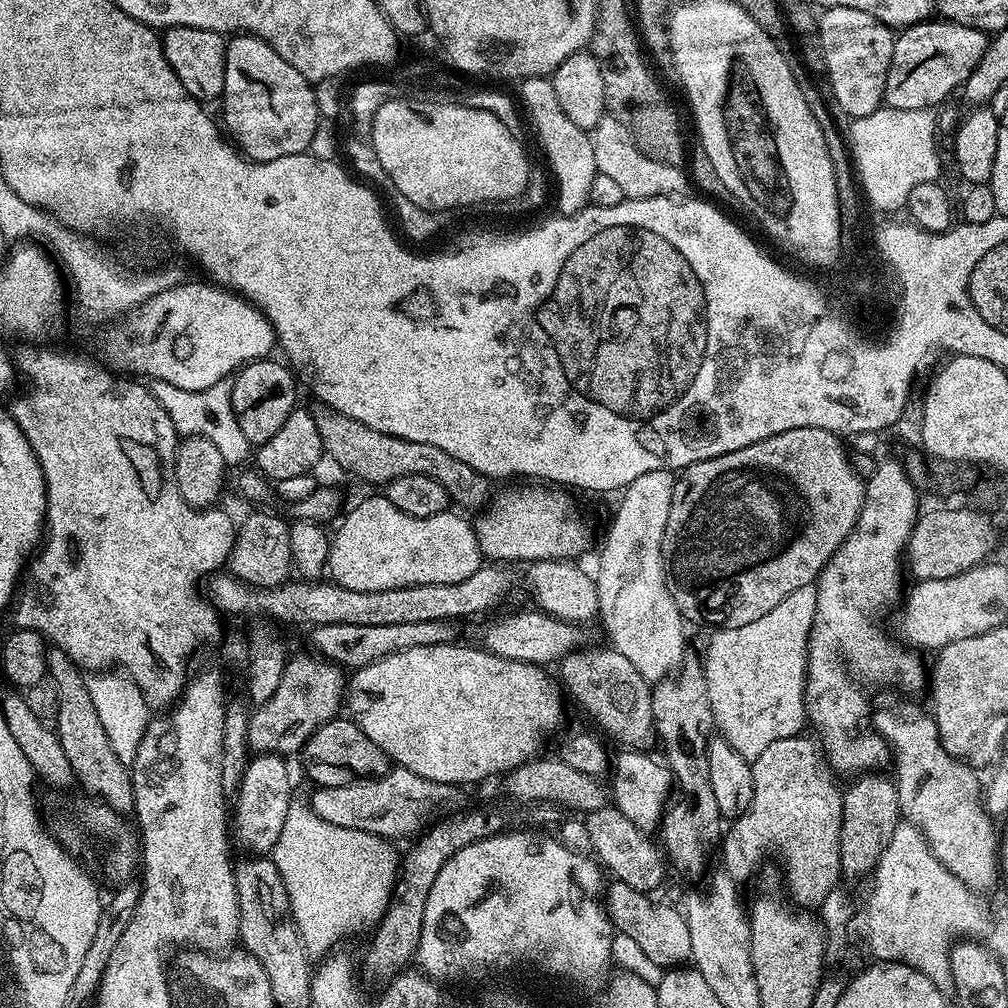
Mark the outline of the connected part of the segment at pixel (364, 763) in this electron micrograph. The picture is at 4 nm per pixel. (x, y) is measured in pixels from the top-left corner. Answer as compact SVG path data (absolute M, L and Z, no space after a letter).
M333 718L325 722L302 749L304 764L308 772L317 780L316 784L329 788L330 786L342 786L357 780L371 780L386 776L390 769L390 761L386 753L374 746L366 734L357 726L351 718Z

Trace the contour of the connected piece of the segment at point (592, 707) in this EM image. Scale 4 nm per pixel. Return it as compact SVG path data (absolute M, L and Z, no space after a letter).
M581 646L576 649L575 652L568 653L567 656L564 657L563 660L559 661L558 669L560 668L560 680L559 683L562 685L564 683L564 688L566 691L569 692L570 695L573 696L574 699L577 700L578 703L581 704L582 707L585 708L586 711L589 712L590 715L593 716L594 719L597 720L598 723L600 723L600 728L604 732L609 732L610 735L613 736L614 739L617 740L618 743L620 743L620 746L623 746L625 749L628 750L644 750L647 749L649 746L648 743L651 742L651 740L654 740L654 721L652 717L652 710L654 707L654 700L652 700L652 692L653 690L650 687L650 684L644 680L642 674L638 672L630 664L630 661L628 658L624 657L622 654L617 652L615 648L612 646L605 646L606 648L587 648L587 646Z

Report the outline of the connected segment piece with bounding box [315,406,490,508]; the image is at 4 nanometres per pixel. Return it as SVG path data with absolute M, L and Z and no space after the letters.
M327 406L315 413L318 434L322 434L324 451L336 464L341 464L348 472L353 472L360 480L368 484L387 486L391 480L397 480L410 474L429 476L446 490L449 501L453 505L461 504L464 508L480 508L488 500L489 477L475 472L466 462L458 462L446 450L438 450L438 446L426 446L426 442L410 442L390 434L382 434L354 418L346 418L346 414L336 412Z

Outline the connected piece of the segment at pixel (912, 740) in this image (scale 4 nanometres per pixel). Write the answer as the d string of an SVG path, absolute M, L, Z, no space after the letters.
M919 719L920 732L916 728L896 728L896 744L900 744L900 757L894 760L896 772L894 779L900 811L911 823L919 826L932 852L945 864L963 883L976 890L986 890L996 880L996 862L998 863L998 843L996 844L996 828L992 825L993 817L982 803L982 780L976 777L967 763L961 762L949 755L940 744L936 721Z

